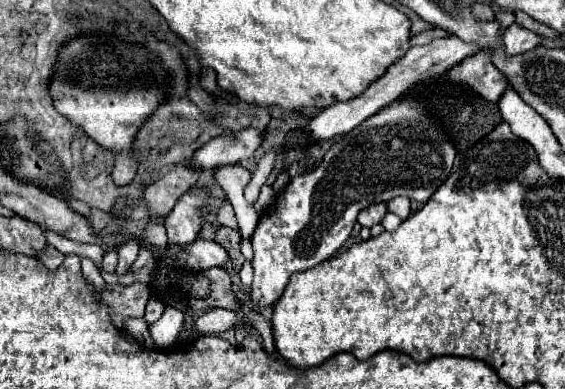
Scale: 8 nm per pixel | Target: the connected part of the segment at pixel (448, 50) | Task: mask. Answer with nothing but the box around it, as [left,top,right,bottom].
[306,35,482,141]

